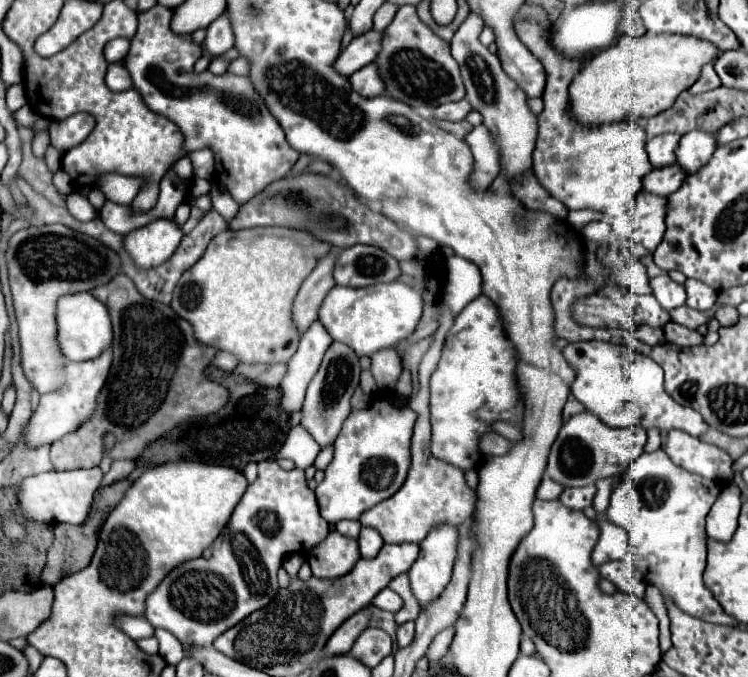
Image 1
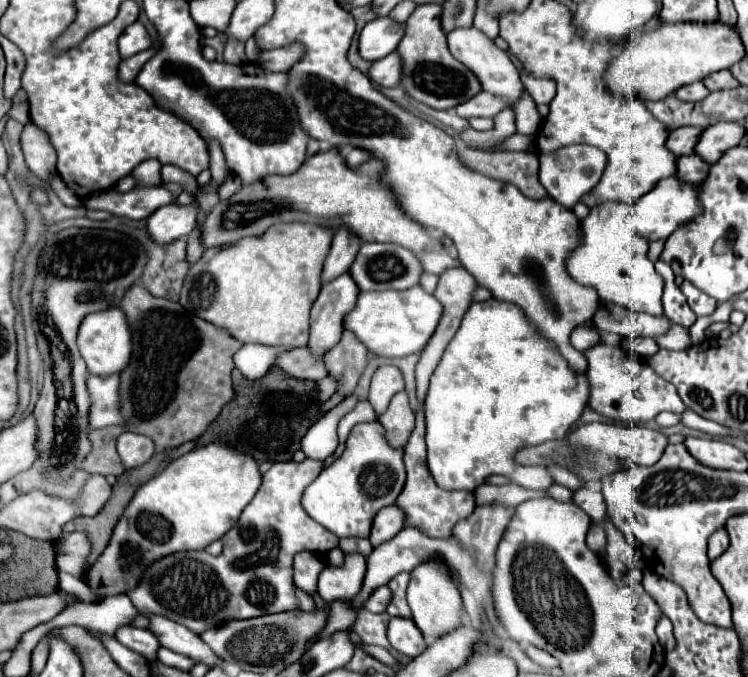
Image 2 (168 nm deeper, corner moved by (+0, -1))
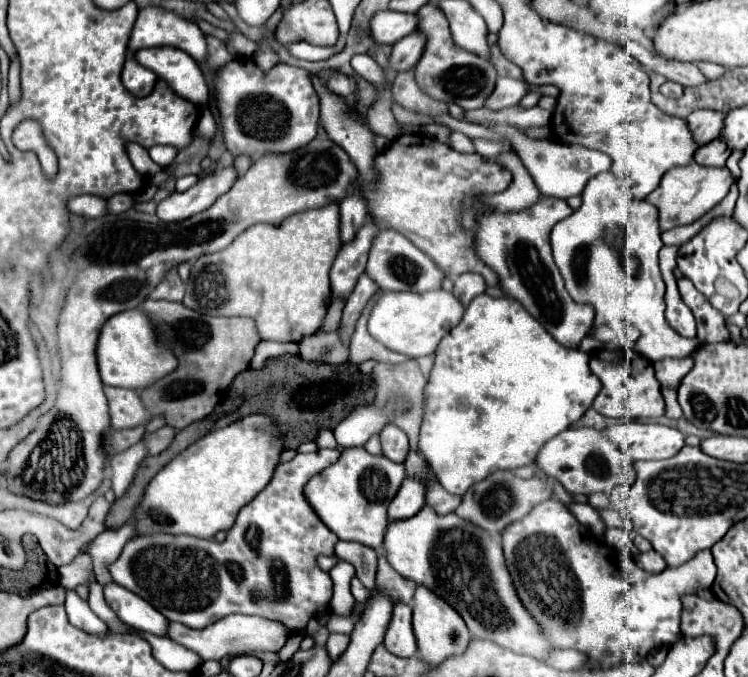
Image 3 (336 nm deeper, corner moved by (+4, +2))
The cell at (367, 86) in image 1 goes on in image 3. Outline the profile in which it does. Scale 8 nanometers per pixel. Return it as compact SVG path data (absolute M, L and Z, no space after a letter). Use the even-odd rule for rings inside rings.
M411 33L403 39L399 39L393 45L393 53L391 53L391 67L395 71L407 71L409 67L413 69L417 65L417 61L421 59L421 53L425 49L425 35L423 33Z

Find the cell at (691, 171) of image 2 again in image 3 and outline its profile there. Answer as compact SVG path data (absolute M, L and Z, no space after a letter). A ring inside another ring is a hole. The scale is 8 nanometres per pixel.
M717 137L715 141L699 147L699 151L695 153L695 161L707 167L725 167L729 155L731 155L731 147L725 143L723 137Z

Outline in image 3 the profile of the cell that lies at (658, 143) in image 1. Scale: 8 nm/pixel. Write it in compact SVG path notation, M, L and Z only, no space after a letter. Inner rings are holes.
M699 109L687 117L691 129L695 131L695 137L701 145L717 139L725 127L725 113L711 111L711 109Z

